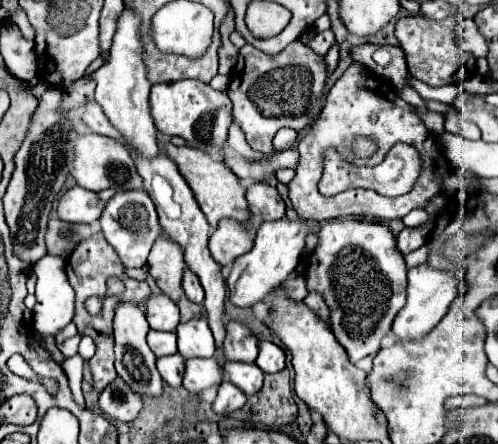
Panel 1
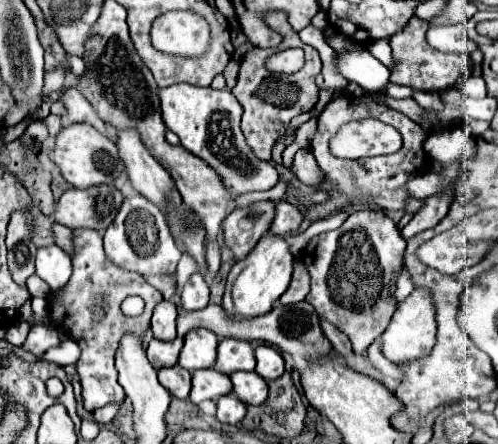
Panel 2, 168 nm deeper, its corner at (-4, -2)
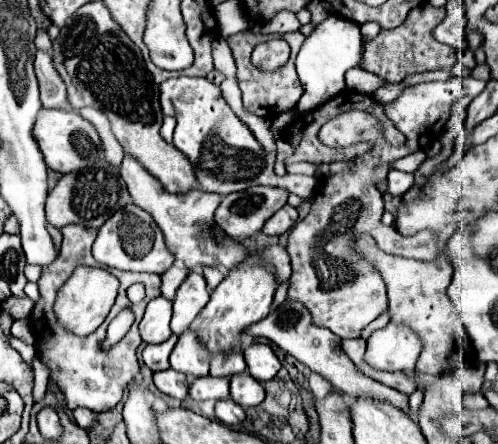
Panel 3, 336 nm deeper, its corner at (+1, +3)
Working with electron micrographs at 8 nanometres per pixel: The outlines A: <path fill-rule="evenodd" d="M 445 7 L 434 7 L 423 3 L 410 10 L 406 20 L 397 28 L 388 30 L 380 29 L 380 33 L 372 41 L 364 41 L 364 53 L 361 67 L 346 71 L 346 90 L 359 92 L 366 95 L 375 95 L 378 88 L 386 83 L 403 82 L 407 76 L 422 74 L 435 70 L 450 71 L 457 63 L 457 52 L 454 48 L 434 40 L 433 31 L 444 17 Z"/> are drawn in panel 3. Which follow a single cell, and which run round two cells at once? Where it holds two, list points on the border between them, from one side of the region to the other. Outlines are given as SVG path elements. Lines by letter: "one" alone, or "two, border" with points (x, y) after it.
A: two, border (360, 67), (379, 75), (386, 82)

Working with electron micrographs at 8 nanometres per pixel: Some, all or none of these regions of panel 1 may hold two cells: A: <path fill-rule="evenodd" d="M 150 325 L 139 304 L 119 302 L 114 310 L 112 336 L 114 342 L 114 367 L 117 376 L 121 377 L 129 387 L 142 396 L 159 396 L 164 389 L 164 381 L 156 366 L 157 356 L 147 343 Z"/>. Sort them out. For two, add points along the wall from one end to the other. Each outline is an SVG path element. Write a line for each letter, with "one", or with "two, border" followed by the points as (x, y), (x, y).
A: one

